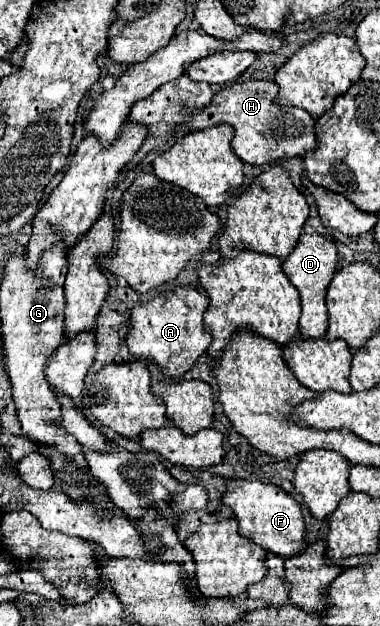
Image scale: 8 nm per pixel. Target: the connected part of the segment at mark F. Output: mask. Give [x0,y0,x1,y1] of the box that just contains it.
[224,479,306,557]

